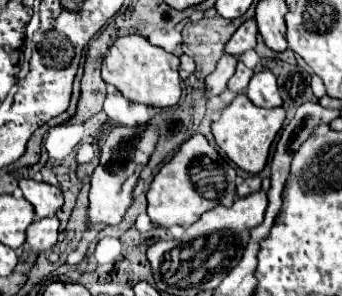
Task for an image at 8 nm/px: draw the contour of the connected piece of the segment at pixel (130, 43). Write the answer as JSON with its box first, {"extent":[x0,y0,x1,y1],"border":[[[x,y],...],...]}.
{"extent":[102,34,180,108],"border":[[[128,34],[116,38],[108,48],[102,62],[102,78],[104,82],[116,86],[130,102],[142,102],[156,108],[168,108],[178,104],[180,100],[180,76],[178,76],[180,60],[174,54],[150,44],[140,34]]]}

